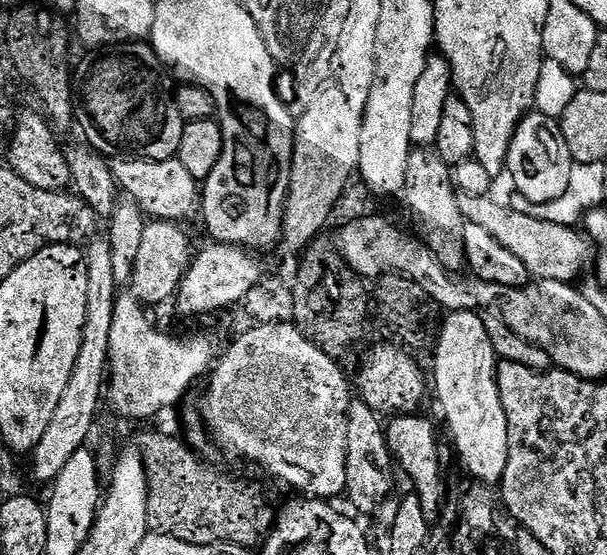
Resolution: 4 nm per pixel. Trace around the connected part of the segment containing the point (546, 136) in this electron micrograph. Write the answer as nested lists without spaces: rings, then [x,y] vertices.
[[[529,111],[516,127],[508,151],[506,172],[507,175],[512,175],[512,180],[516,183],[515,191],[525,196],[530,203],[546,203],[561,198],[570,182],[573,163],[570,146],[563,136],[561,121],[555,116]]]

